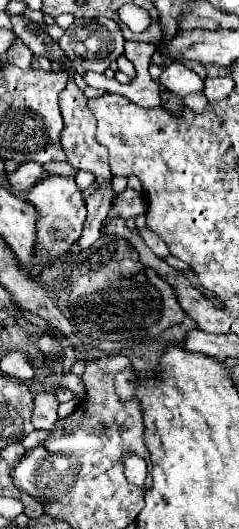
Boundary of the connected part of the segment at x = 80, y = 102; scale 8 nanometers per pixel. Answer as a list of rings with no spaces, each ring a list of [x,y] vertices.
[[[62,64],[66,68],[66,72],[70,74],[70,80],[66,84],[66,88],[62,90],[62,96],[60,96],[60,108],[62,108],[62,118],[64,118],[64,130],[62,130],[62,146],[66,148],[66,156],[68,156],[68,162],[76,168],[76,170],[86,170],[86,172],[92,172],[96,176],[94,180],[94,186],[96,190],[100,190],[106,182],[112,180],[112,174],[110,174],[110,168],[108,168],[108,152],[106,148],[102,148],[98,142],[96,142],[96,120],[92,116],[92,112],[88,110],[86,106],[86,98],[82,94],[82,90],[72,82],[72,74],[74,74],[74,68],[70,64]]]

